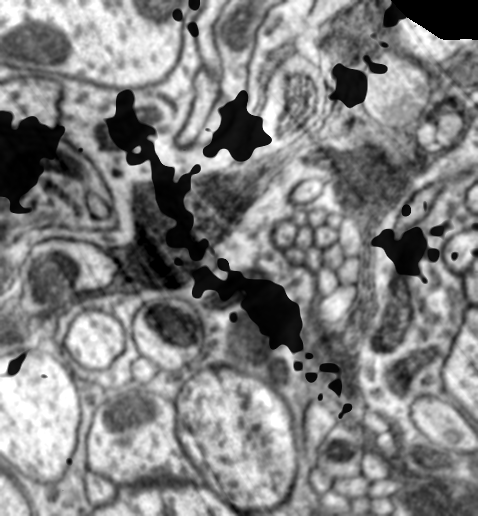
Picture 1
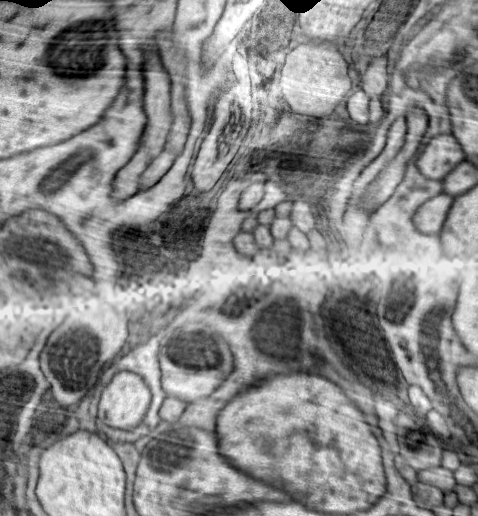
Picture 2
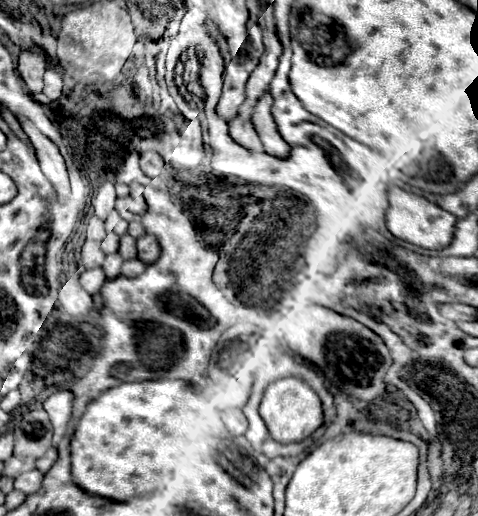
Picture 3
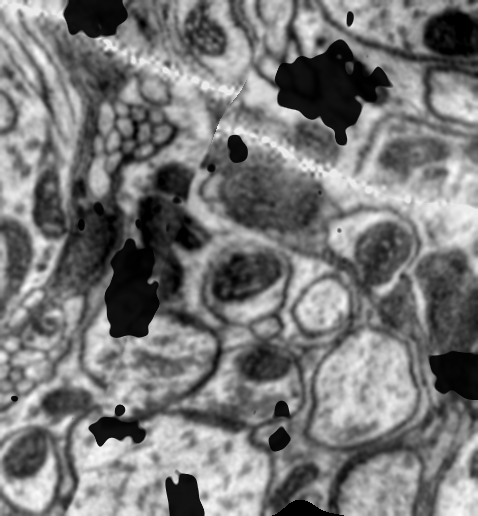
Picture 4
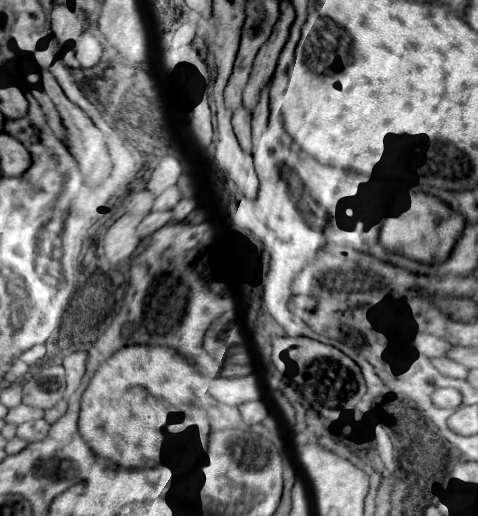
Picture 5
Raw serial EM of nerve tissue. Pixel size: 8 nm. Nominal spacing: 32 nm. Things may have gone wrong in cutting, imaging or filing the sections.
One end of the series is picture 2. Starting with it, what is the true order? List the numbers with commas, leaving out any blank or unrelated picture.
2, 4, 5, 3, 1

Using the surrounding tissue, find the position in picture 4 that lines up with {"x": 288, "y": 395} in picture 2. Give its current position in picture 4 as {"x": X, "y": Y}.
{"x": 157, "y": 330}

